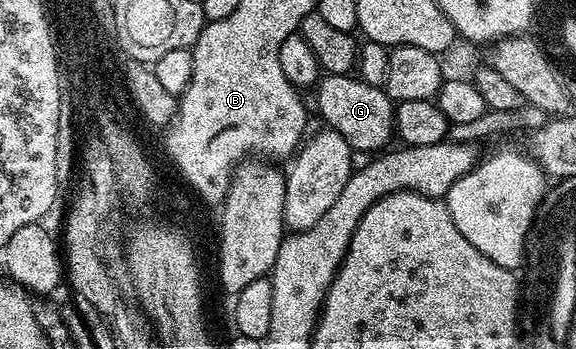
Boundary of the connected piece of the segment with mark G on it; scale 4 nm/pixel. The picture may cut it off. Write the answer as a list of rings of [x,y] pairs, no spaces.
[[[324,75],[317,90],[317,106],[330,129],[339,132],[354,151],[382,151],[395,134],[395,104],[383,88],[373,87],[352,75]]]

